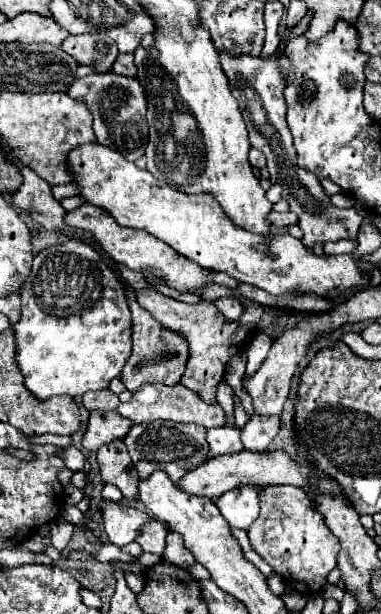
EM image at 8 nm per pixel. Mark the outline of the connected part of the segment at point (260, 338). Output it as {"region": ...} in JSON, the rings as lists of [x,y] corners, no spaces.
{"region":[[[257,333],[253,337],[253,341],[249,343],[249,349],[247,349],[247,357],[249,357],[249,361],[247,361],[247,373],[245,373],[247,379],[251,375],[255,375],[255,371],[261,367],[261,363],[265,361],[265,357],[269,353],[271,343],[273,343],[271,337],[265,335],[265,333]]]}

